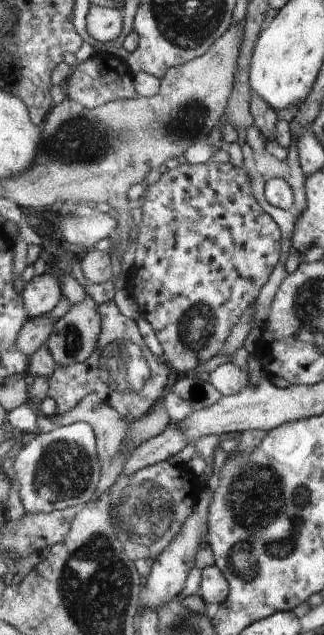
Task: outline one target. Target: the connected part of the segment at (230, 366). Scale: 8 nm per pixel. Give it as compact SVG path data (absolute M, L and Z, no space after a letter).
M231 361L216 366L209 372L209 382L223 395L241 392L250 380L250 370L244 371Z

